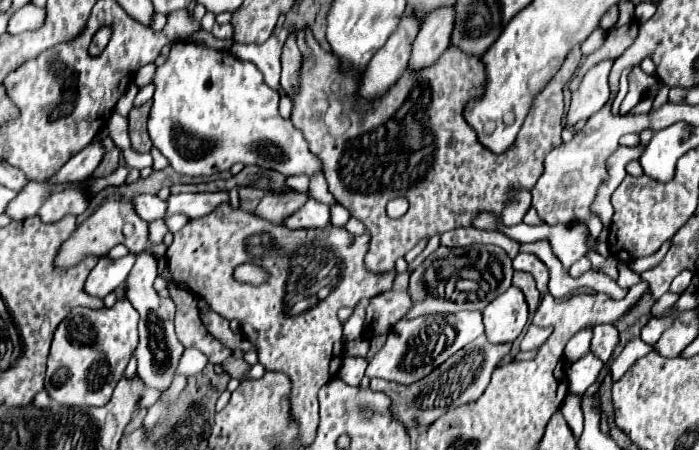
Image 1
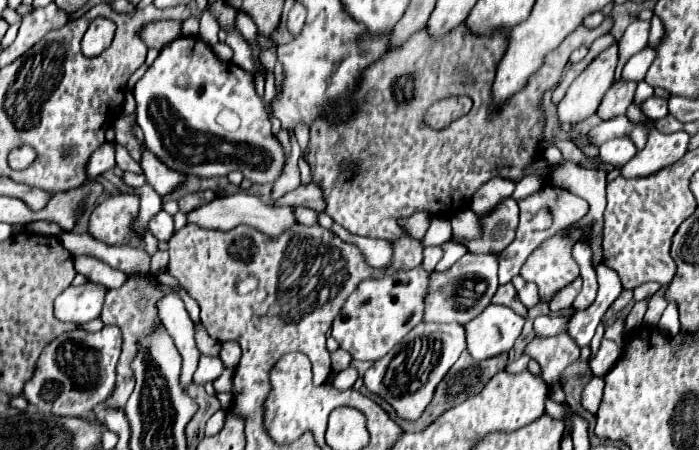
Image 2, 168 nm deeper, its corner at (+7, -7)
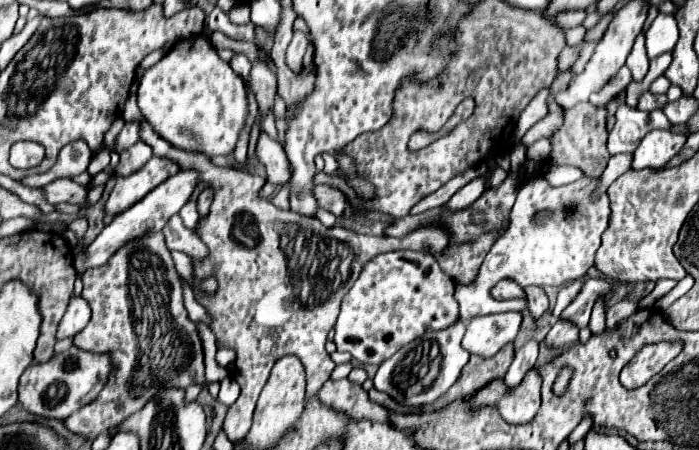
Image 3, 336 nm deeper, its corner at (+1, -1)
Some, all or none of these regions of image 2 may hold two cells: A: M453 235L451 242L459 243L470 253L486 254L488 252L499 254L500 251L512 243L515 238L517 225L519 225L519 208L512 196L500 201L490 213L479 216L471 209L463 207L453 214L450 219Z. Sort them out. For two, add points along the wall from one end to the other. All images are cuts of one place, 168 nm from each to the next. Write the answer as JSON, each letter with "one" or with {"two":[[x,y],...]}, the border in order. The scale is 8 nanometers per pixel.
{"A":{"two":[[479,216],[478,220],[481,230],[479,237],[467,239],[453,235]]}}

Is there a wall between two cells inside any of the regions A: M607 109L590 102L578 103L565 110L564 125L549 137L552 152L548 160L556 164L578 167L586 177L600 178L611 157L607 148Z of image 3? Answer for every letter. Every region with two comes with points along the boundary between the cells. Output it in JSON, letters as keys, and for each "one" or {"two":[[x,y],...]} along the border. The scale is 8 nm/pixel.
{"A":"one"}

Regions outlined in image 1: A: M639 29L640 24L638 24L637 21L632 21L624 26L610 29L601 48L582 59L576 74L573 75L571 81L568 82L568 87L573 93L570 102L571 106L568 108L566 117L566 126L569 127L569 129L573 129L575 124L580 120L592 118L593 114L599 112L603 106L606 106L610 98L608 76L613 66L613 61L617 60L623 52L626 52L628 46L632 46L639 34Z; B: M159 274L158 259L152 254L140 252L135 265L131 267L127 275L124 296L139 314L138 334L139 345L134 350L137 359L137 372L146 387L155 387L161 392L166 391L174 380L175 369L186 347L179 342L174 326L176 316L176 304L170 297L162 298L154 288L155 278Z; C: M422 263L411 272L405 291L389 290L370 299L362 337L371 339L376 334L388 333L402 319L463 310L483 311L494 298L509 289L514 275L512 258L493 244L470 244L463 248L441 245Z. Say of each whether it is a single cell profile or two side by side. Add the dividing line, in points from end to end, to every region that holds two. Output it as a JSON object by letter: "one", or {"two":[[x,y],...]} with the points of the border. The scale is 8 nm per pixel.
{"A":{"two":[[612,61],[604,60],[593,65],[584,74],[573,92]]},"B":"one","C":{"two":[[405,291],[408,293],[411,304],[402,318]]}}

